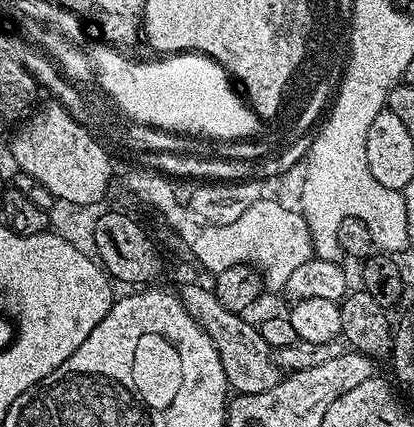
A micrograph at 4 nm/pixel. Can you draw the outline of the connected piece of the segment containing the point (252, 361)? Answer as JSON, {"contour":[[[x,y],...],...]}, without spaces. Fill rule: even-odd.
{"contour":[[[185,285],[179,289],[179,296],[191,319],[195,319],[195,323],[213,340],[221,353],[225,384],[234,394],[259,395],[259,391],[271,391],[271,387],[281,382],[283,371],[276,363],[274,350],[265,342],[256,324],[244,321],[246,318],[242,314],[227,311],[227,307],[219,303],[214,293],[207,292],[206,286],[204,289],[203,286],[197,285],[192,289],[191,286]],[[193,293],[197,297],[206,293],[205,305],[197,309],[196,303],[193,302]]]}

